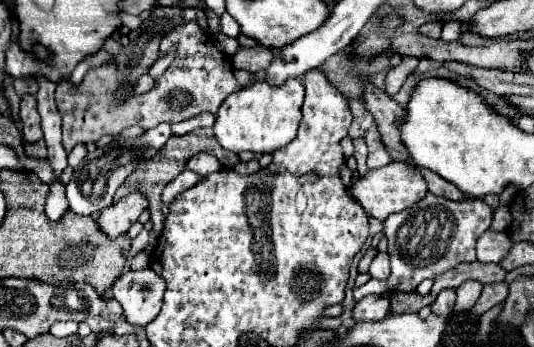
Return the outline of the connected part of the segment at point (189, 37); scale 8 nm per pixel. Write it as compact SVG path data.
M188 21L162 37L160 53L162 57L174 55L174 61L166 73L154 81L154 87L142 95L118 97L120 81L116 77L118 69L114 61L106 61L90 69L80 85L72 85L68 79L58 83L56 105L62 117L62 145L66 153L70 153L76 143L96 143L104 135L118 137L122 129L132 125L152 129L160 123L178 123L204 111L216 115L222 101L230 93L242 89L232 75L230 57L216 47L214 39L208 37L208 33L196 21Z

